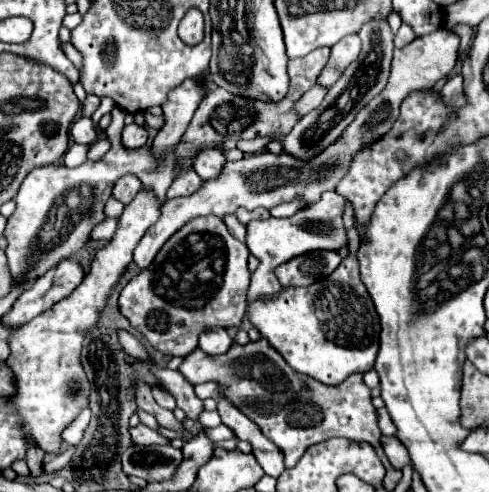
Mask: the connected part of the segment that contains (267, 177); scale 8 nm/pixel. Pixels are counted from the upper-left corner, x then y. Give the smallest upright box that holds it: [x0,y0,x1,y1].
[134,29,460,269]

